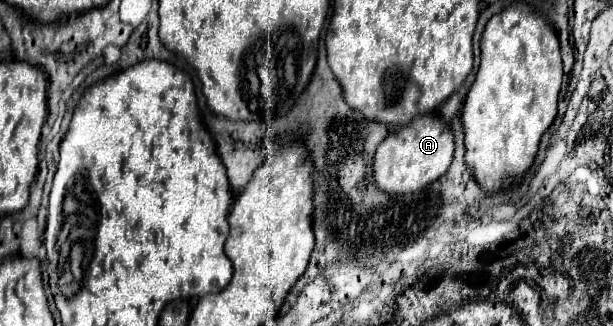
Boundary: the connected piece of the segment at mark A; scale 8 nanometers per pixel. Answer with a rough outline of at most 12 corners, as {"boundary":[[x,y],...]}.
{"boundary":[[417,116],[377,148],[381,192],[411,194],[443,176],[453,134]]}

